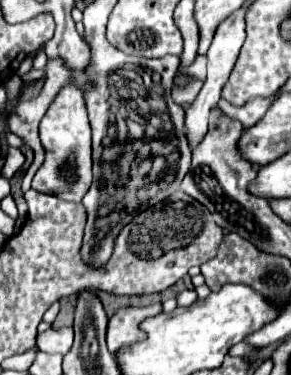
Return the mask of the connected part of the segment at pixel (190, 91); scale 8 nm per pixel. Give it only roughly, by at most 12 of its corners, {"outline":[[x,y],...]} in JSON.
{"outline":[[202,81],[174,87],[176,103],[192,103],[200,93]]}

